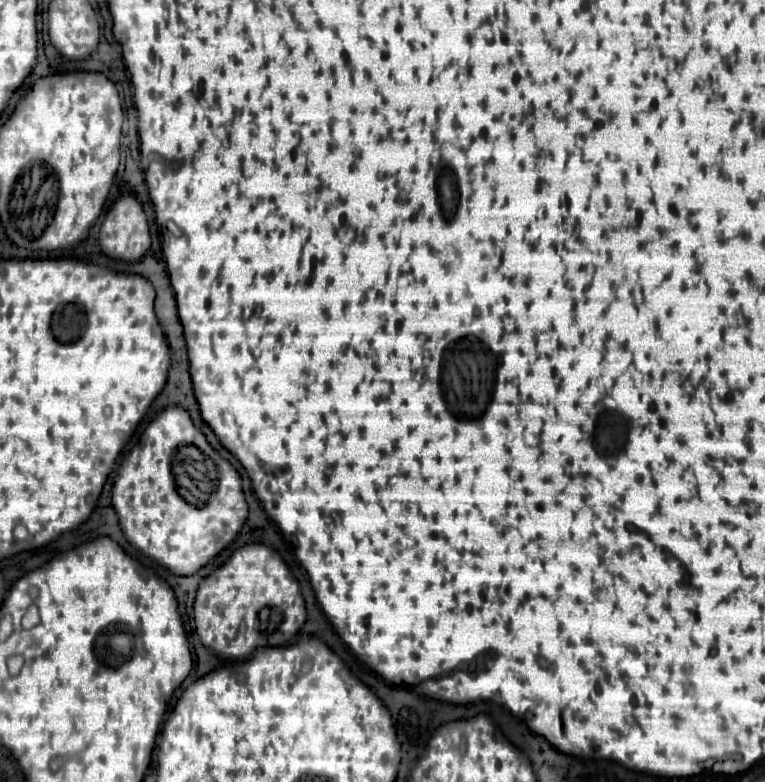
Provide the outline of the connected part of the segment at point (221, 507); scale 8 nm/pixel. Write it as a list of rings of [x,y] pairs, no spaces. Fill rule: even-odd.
[[[166,407],[158,413],[142,433],[138,445],[122,461],[112,489],[112,507],[116,509],[116,515],[120,513],[118,521],[128,543],[158,561],[162,567],[170,569],[174,575],[198,573],[200,567],[212,561],[236,539],[248,517],[240,475],[208,445],[202,431],[194,427],[190,415],[182,407]],[[182,443],[202,447],[202,451],[218,463],[218,491],[204,507],[188,505],[174,489],[170,459]]]

